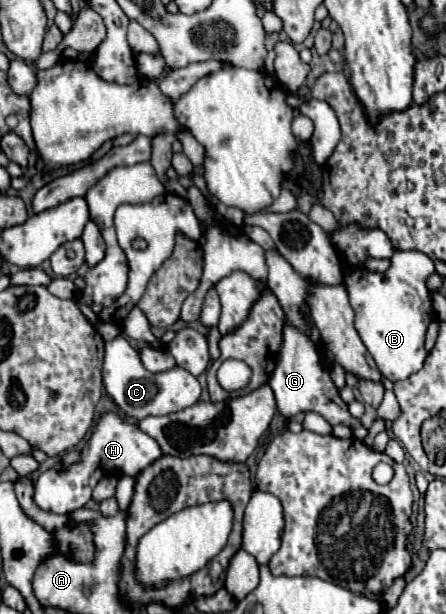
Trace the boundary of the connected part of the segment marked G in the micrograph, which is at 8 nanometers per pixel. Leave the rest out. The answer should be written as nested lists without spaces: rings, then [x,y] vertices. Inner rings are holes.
[[[286,324],[284,332],[282,332],[282,348],[280,348],[280,356],[278,356],[278,364],[268,380],[270,388],[274,390],[276,402],[278,402],[278,410],[290,418],[298,412],[320,412],[320,416],[324,416],[332,426],[334,424],[348,424],[354,428],[354,436],[360,440],[366,436],[366,428],[360,424],[360,420],[356,420],[350,412],[348,412],[348,404],[342,402],[338,388],[334,386],[334,382],[330,380],[328,370],[322,368],[320,364],[320,354],[314,346],[314,342],[296,326]]]

